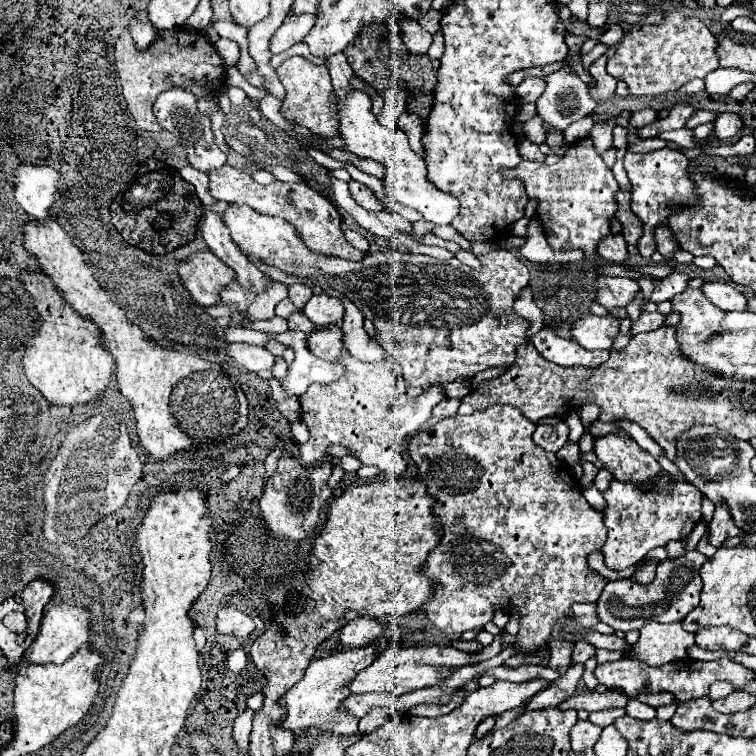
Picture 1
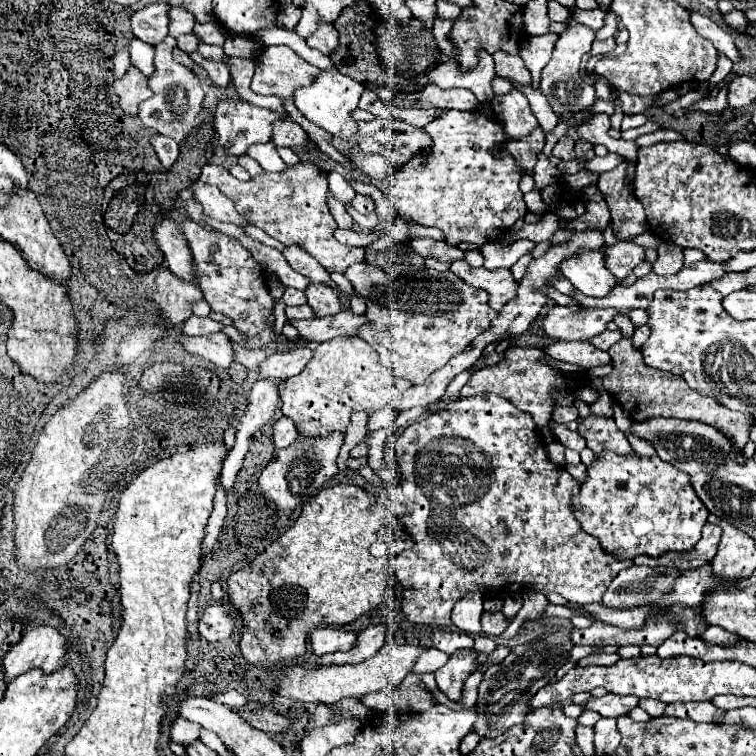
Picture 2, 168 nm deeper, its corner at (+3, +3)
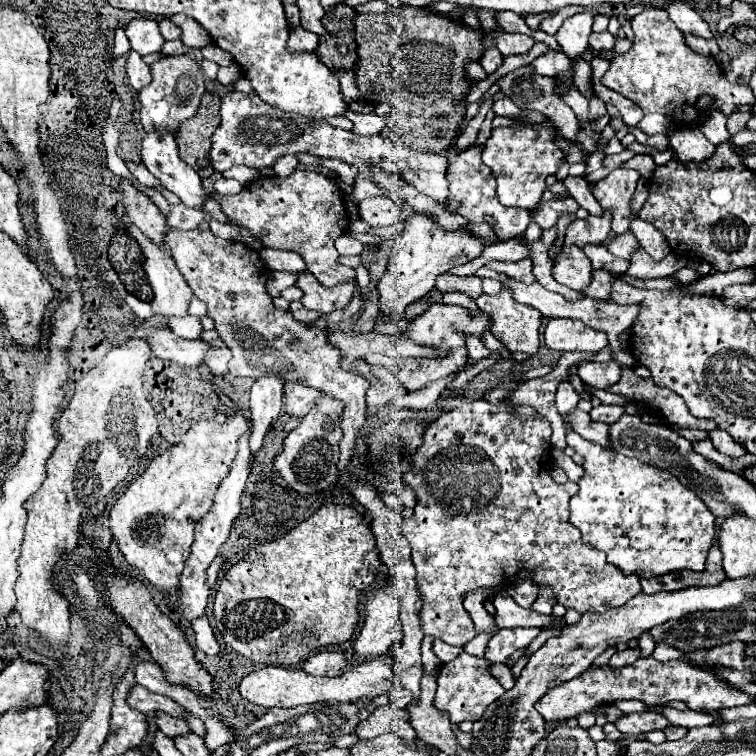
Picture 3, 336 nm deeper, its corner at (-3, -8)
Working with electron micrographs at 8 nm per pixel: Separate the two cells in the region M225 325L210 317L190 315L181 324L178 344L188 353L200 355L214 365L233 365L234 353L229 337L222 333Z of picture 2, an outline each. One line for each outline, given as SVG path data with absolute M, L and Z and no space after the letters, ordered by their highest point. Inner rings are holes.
M190 315L188 319L181 324L181 331L183 334L190 336L200 336L202 334L213 333L221 331L225 325L217 323L210 317L197 317L196 315Z
M221 331L200 336L179 334L178 344L186 352L200 355L214 365L233 365L235 362L229 337Z

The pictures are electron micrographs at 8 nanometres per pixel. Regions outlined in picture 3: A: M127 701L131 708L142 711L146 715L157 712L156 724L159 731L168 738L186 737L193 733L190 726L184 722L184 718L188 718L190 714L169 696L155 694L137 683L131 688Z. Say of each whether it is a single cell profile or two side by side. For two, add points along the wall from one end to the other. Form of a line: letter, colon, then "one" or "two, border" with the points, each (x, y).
A: two, border (158, 713), (167, 713), (170, 716), (183, 720)

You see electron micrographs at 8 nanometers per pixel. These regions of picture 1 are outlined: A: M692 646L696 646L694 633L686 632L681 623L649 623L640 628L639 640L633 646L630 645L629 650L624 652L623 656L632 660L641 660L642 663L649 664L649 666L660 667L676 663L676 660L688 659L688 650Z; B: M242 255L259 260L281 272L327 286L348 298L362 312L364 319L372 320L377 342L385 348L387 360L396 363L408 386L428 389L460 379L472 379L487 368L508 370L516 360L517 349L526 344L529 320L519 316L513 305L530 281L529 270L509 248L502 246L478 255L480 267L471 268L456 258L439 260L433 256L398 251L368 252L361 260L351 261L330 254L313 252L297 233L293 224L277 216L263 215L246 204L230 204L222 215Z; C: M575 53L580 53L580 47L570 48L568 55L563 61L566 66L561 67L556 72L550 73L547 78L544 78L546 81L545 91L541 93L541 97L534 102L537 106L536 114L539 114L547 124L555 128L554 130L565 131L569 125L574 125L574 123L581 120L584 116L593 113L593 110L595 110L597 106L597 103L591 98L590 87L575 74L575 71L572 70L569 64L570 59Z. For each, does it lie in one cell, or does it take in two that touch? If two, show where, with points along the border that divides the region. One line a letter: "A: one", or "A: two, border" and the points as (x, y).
A: one
B: one
C: one

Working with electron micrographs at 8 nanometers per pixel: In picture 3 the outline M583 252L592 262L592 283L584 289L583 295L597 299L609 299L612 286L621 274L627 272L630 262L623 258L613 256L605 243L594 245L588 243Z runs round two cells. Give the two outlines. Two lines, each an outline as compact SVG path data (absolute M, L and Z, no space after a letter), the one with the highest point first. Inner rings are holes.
M588 243L584 246L583 252L585 256L588 256L590 262L592 262L593 269L603 269L621 275L627 272L630 262L623 258L613 256L608 250L605 243L594 245L594 243Z
M593 269L592 283L584 289L583 295L597 299L609 299L616 279L621 279L621 275L603 269Z

